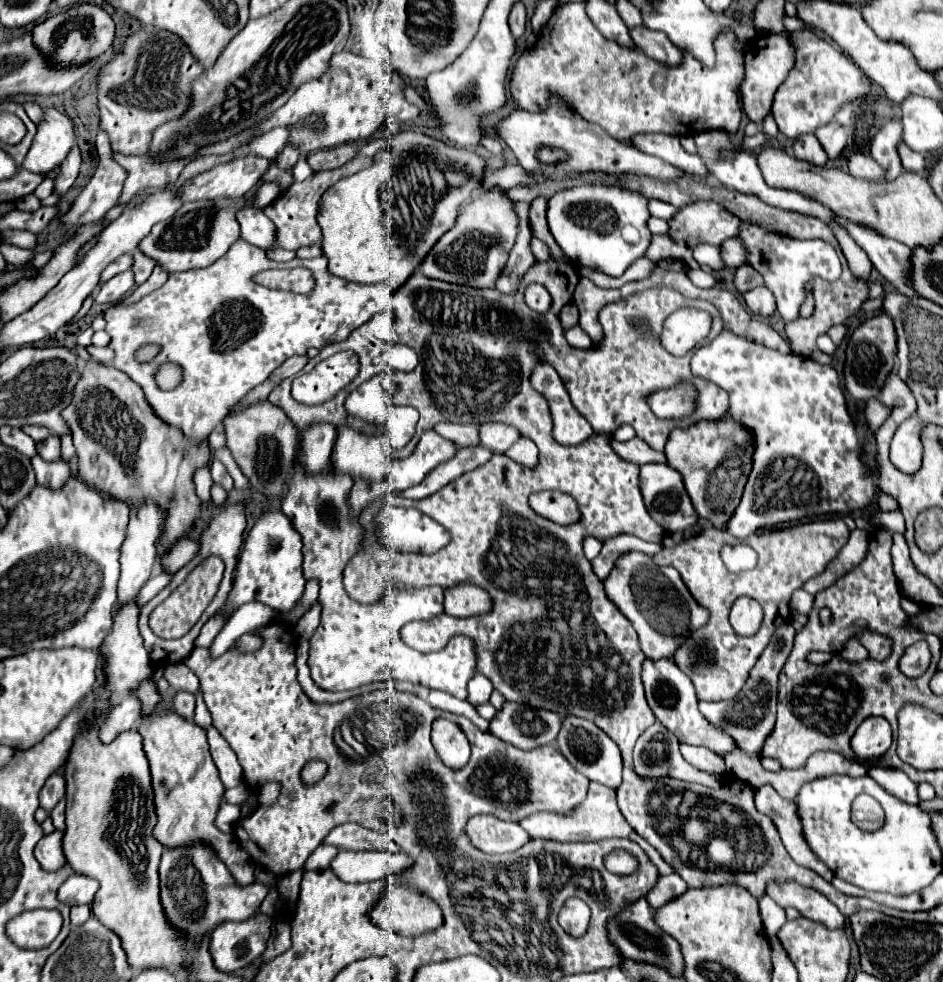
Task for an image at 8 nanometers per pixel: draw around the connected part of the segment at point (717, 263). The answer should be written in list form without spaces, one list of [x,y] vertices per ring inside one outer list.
[[[698,244],[694,248],[694,258],[698,264],[706,264],[712,270],[722,270],[726,268],[726,264],[722,262],[720,256],[720,246],[712,246],[712,244]]]

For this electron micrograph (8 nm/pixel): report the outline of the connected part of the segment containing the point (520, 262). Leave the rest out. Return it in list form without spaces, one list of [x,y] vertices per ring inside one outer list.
[[[514,202],[514,212],[520,218],[518,236],[516,236],[516,244],[514,244],[514,248],[510,252],[504,276],[500,276],[500,280],[496,282],[496,288],[500,292],[504,292],[504,294],[516,292],[516,288],[520,284],[520,278],[536,262],[536,258],[534,258],[534,254],[530,250],[532,232],[530,232],[530,224],[528,224],[528,210],[530,210],[528,202]]]

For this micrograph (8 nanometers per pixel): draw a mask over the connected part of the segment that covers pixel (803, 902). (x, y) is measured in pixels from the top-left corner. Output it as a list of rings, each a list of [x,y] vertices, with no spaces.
[[[784,884],[784,888],[768,888],[768,896],[782,908],[796,908],[804,918],[824,924],[826,928],[842,928],[844,916],[840,910],[820,892],[800,886],[800,884]]]

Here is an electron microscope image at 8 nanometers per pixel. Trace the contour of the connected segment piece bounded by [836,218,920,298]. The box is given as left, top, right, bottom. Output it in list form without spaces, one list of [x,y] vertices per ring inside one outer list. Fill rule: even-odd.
[[[836,218],[844,228],[850,232],[850,236],[860,244],[860,248],[868,254],[872,266],[896,288],[896,292],[916,298],[920,296],[910,286],[910,272],[912,272],[912,250],[900,242],[884,240],[884,236],[876,236],[876,232],[868,232],[866,228],[860,228],[858,224],[852,224],[844,218]]]

